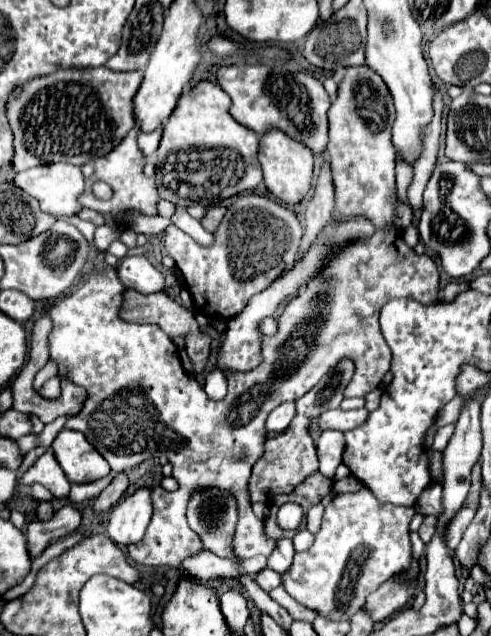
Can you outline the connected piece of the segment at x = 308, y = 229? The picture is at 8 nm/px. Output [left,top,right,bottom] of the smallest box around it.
[299,159,335,255]

